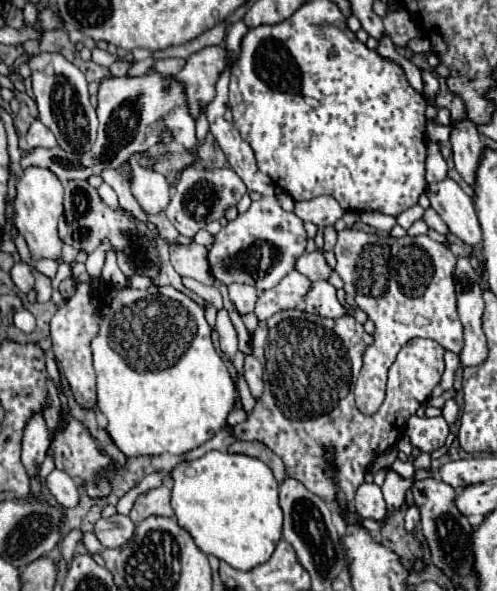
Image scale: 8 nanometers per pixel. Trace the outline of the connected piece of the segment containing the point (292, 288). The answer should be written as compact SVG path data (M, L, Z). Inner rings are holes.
M291 271L273 289L259 295L257 305L255 305L257 319L265 321L265 319L269 319L271 315L275 315L279 311L301 307L309 287L311 287L309 277L301 275L299 271Z

